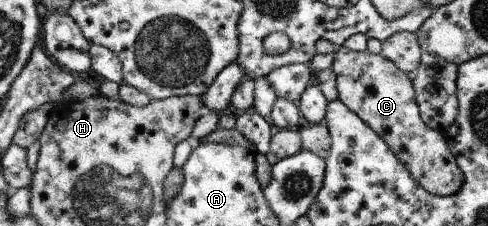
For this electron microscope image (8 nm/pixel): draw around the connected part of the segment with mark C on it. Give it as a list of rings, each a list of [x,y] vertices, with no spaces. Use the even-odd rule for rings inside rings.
[[[342,45],[335,52],[331,69],[336,75],[338,99],[385,140],[426,192],[438,196],[458,192],[462,186],[462,172],[457,160],[450,152],[445,135],[428,128],[422,120],[412,81],[397,64],[381,54],[353,51]]]

